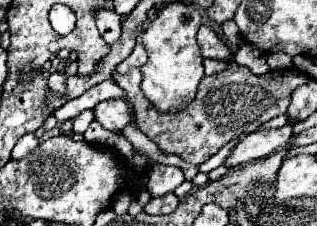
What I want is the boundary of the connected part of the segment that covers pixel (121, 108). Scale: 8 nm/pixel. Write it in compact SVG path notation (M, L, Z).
M104 100L96 108L96 122L106 130L122 130L130 124L130 108L124 100Z

